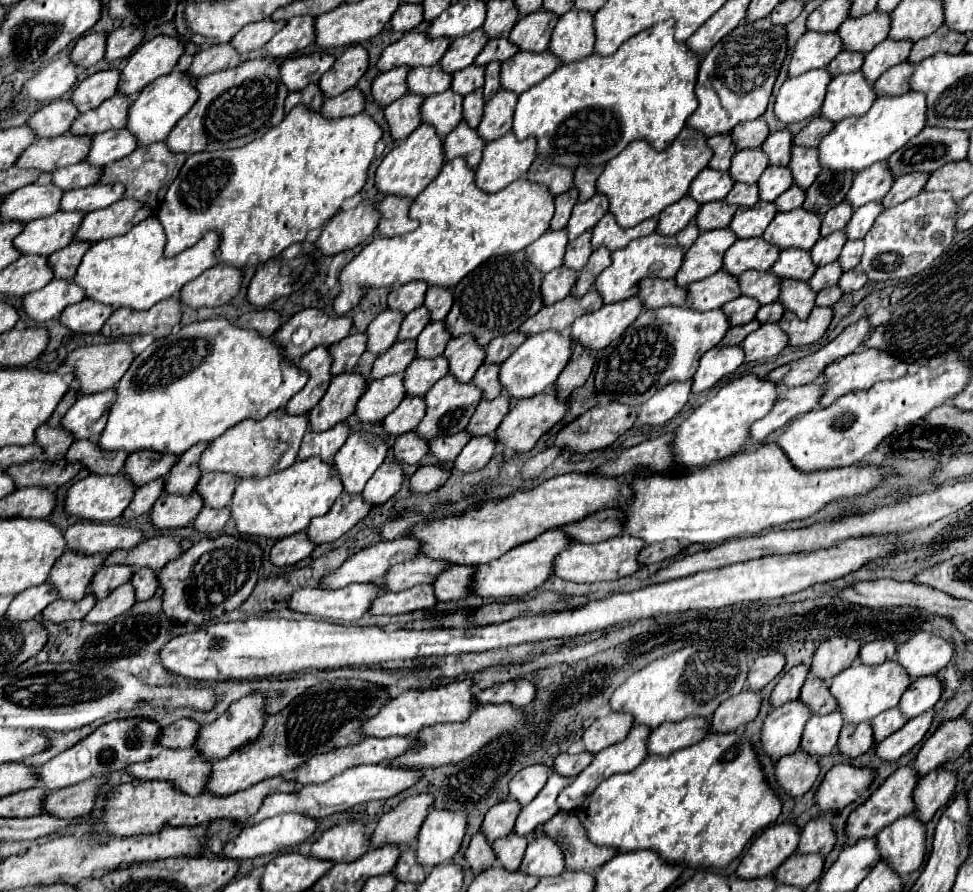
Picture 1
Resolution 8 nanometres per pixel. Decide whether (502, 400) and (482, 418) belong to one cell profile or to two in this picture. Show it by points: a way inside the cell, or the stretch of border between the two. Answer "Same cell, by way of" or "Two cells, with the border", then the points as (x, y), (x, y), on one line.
Same cell, by way of (483, 413)

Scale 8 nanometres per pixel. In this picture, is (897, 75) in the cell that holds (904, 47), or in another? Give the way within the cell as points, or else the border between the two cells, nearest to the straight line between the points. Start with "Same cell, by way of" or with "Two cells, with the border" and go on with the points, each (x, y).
Two cells, with the border (873, 83), (886, 70), (906, 61)

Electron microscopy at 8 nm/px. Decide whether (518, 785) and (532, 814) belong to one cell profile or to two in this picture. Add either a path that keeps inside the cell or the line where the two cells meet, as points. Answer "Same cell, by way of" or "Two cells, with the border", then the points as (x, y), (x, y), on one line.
Two cells, with the border (523, 807), (527, 806), (532, 800), (534, 800), (534, 798), (540, 793), (540, 790), (544, 788), (546, 782), (548, 781), (550, 773)

